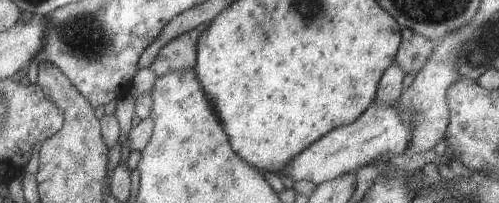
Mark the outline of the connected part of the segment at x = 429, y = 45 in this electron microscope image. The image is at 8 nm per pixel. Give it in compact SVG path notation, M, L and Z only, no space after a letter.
M415 33L412 39L401 41L395 64L406 75L408 73L417 74L431 58L435 46L435 41Z

